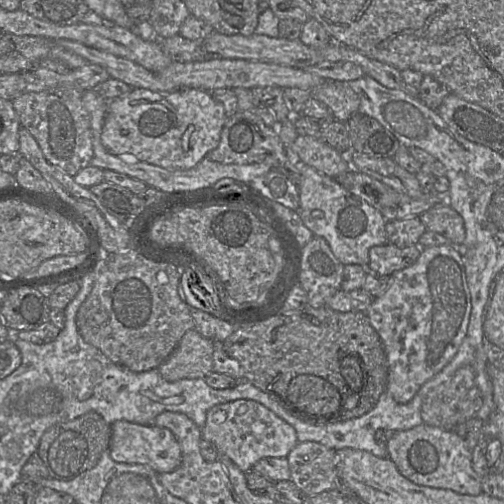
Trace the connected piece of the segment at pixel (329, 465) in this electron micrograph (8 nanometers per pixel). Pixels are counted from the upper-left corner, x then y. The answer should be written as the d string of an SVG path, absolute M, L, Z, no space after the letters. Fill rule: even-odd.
M298 442L286 457L290 480L308 498L339 488L335 452L315 442Z

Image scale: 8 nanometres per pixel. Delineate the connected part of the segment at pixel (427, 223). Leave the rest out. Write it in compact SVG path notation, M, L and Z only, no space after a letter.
M446 202L437 203L418 217L426 230L441 234L450 244L461 248L466 237L464 221Z

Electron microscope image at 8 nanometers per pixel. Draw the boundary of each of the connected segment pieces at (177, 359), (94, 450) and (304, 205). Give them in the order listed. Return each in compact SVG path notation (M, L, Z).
M195 329L187 331L158 370L164 380L204 379L213 372L214 342Z
M90 411L48 428L40 439L37 453L48 469L49 478L69 481L98 464L103 452L110 449L111 438L112 426L100 414Z
M299 165L299 205L297 212L314 236L326 240L334 256L343 265L358 264L367 268L369 249L387 242L385 218L364 200L348 192L335 179L315 168Z

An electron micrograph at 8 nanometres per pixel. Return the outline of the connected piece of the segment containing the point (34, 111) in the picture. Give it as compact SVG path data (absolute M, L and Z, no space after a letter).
M56 87L26 93L12 100L22 127L35 138L47 161L72 177L89 166L93 157L92 130L89 113L82 103L83 92L70 87Z

